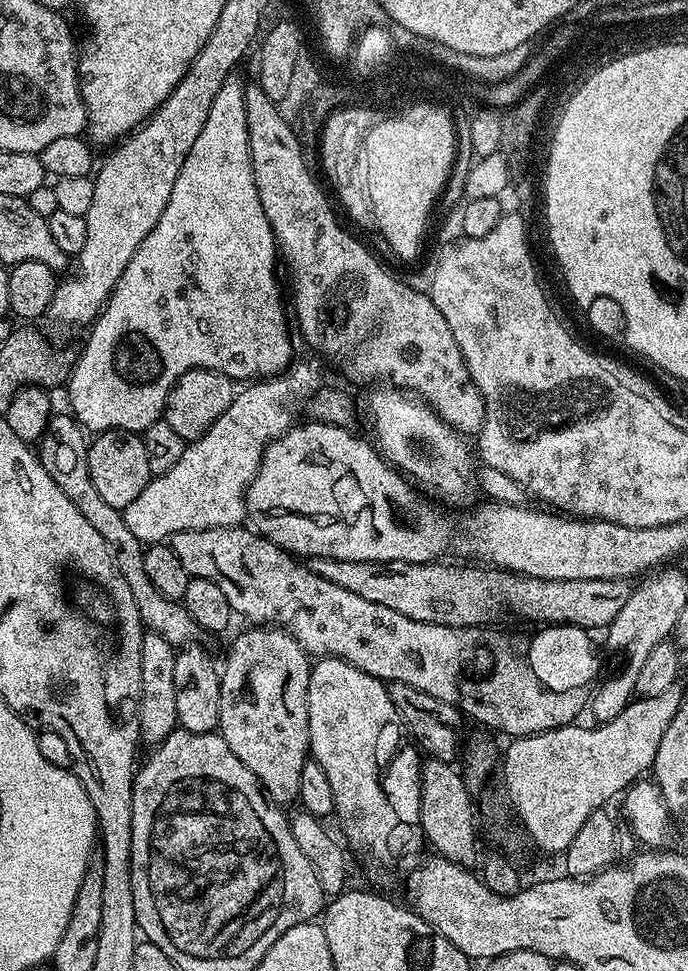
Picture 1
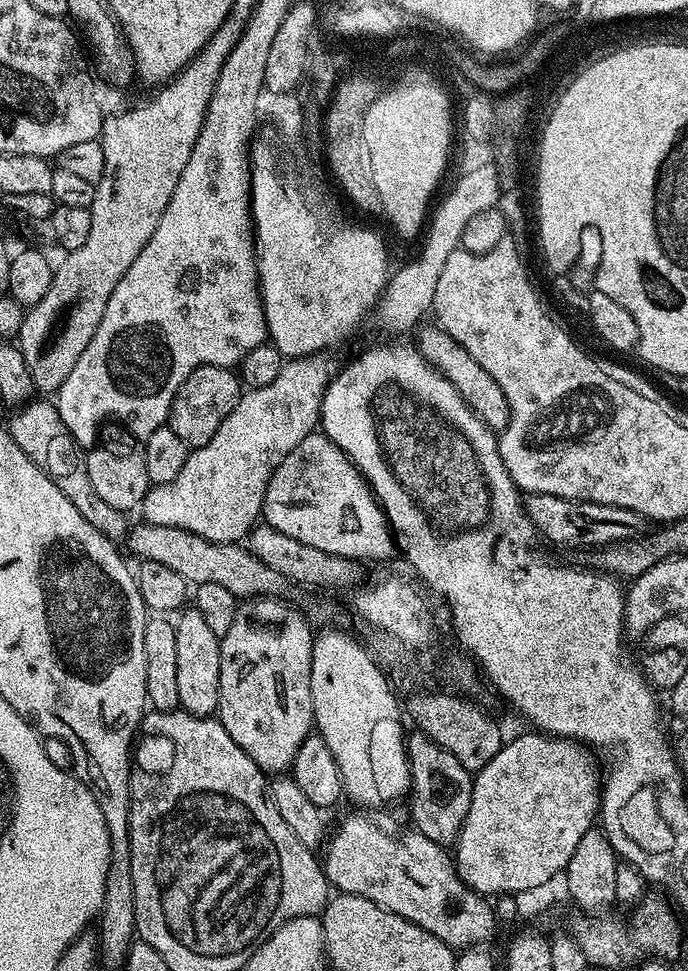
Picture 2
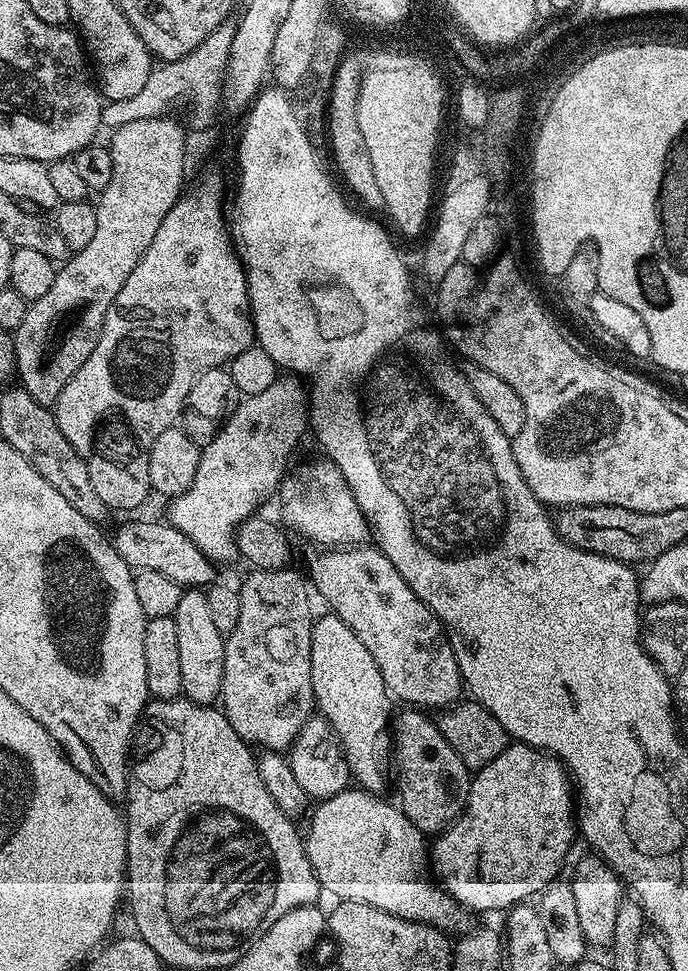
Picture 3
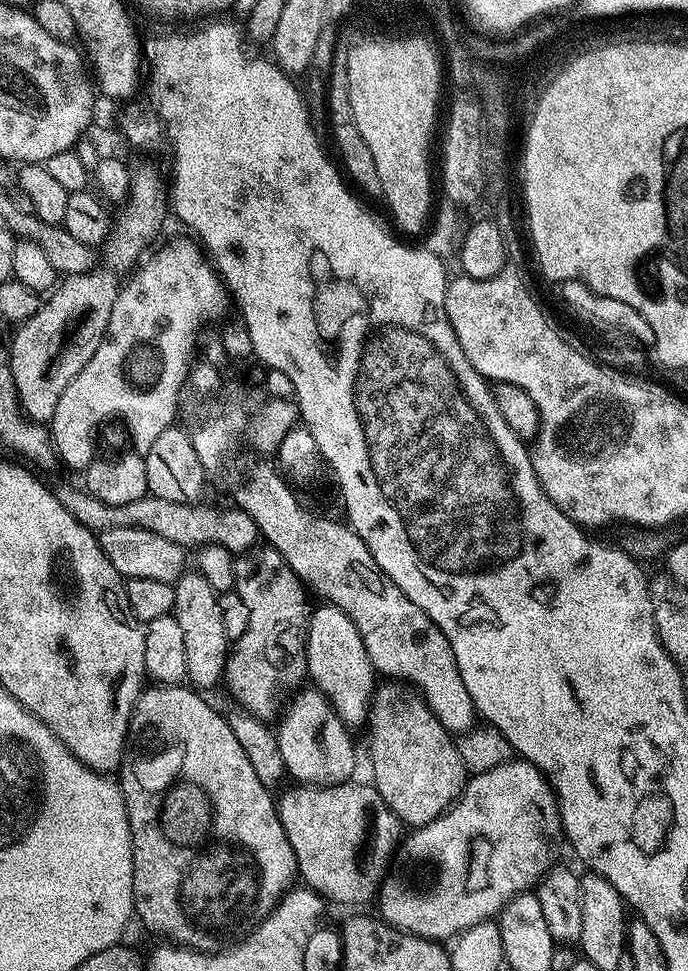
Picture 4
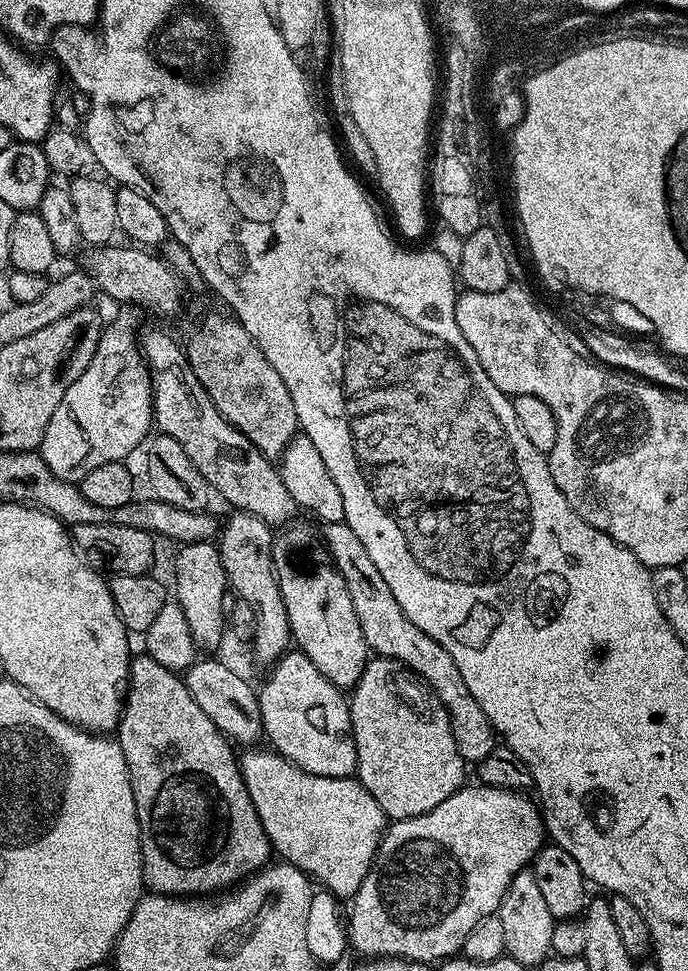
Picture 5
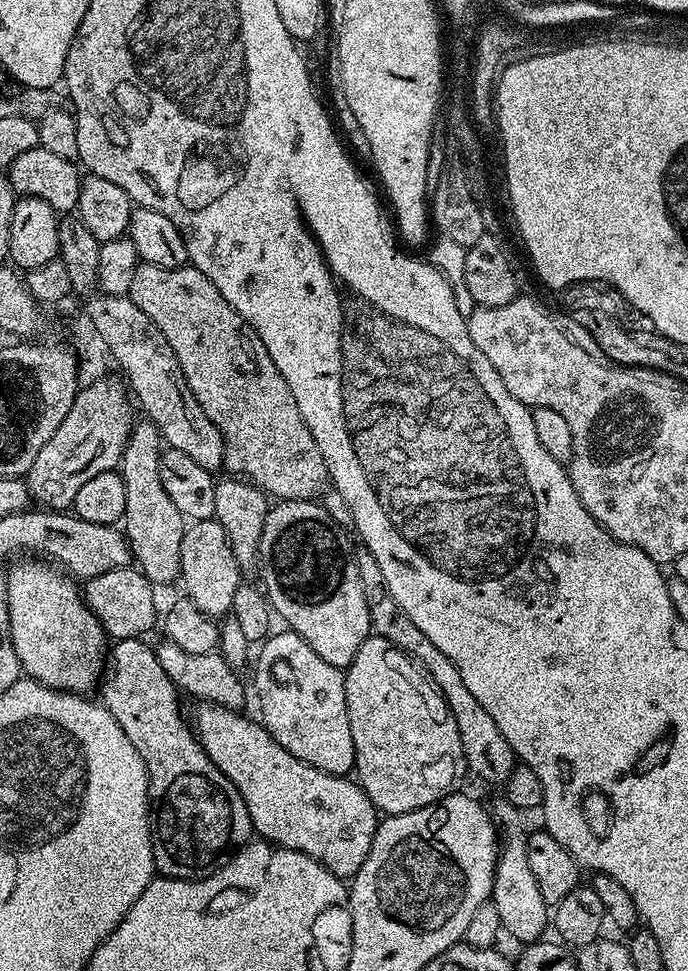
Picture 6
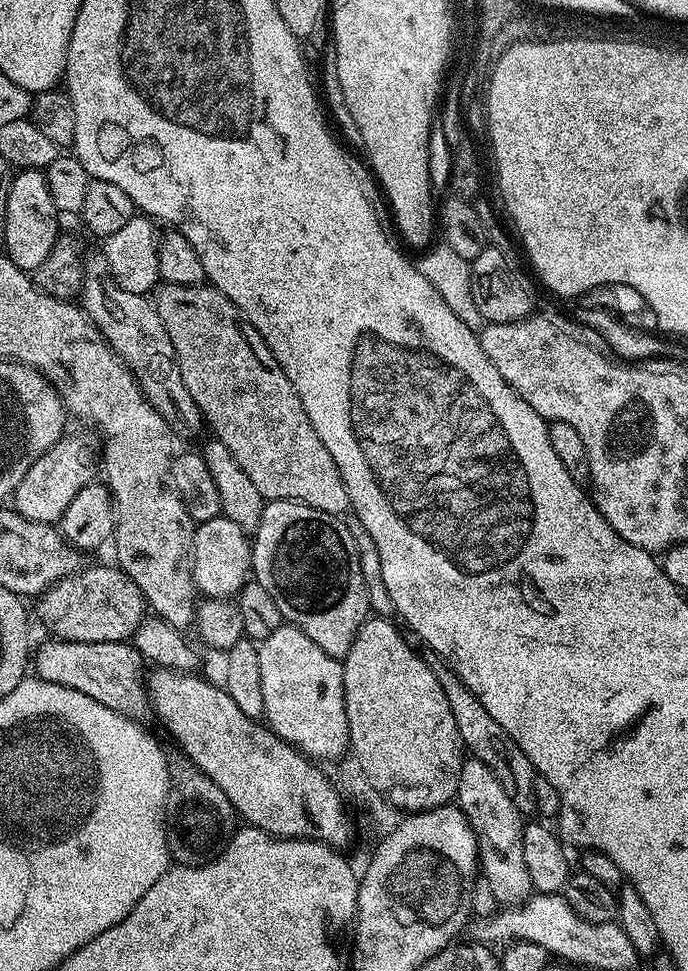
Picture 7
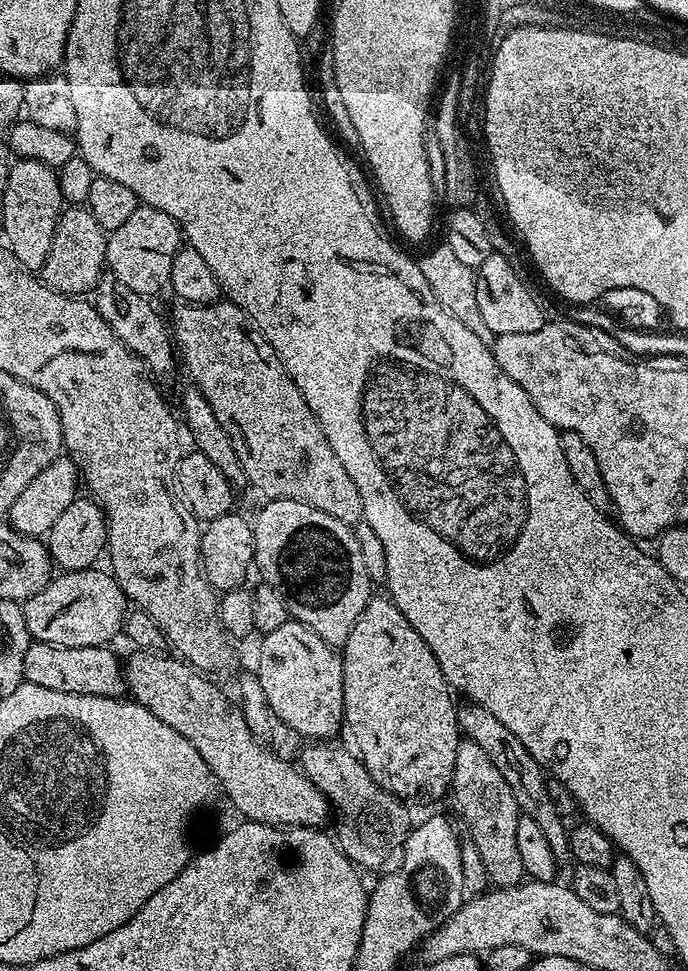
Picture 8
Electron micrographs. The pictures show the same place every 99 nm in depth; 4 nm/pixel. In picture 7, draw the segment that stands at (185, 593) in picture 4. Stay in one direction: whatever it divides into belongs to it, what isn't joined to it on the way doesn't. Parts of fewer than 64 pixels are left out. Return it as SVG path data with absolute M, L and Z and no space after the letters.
M223 514L199 521L192 534L192 577L197 593L213 600L235 597L252 572L252 545L249 533Z

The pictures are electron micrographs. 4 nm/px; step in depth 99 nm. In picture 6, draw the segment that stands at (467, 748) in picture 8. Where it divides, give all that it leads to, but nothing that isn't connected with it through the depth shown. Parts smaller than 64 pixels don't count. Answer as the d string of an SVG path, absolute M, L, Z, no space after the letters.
M506 798L499 799L490 804L491 815L503 836L503 847L499 849L496 857L496 873L490 902L498 906L501 929L507 935L509 932L514 939L520 940L521 945L525 945L545 935L544 927L547 929L550 924L550 906L542 898L542 890L538 890L538 878L534 878L534 870L530 870L529 833L524 832L524 820L520 817L523 816L521 809L515 808Z

